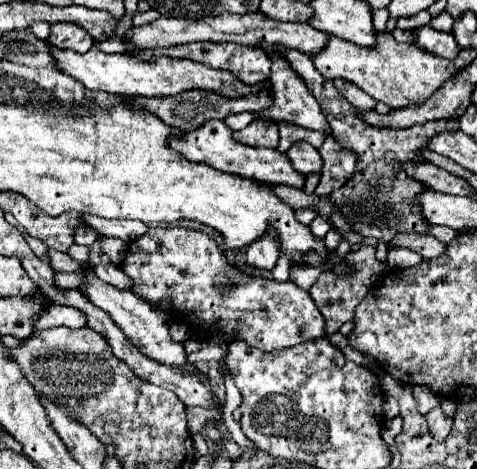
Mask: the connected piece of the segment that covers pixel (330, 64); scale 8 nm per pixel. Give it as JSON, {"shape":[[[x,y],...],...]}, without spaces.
{"shape":[[[379,34],[375,48],[361,48],[351,42],[341,42],[341,38],[329,38],[325,50],[313,56],[313,64],[325,78],[343,78],[353,82],[371,98],[393,110],[425,102],[429,94],[439,90],[443,82],[459,72],[451,60],[429,54],[415,44],[401,44],[391,34]]]}

